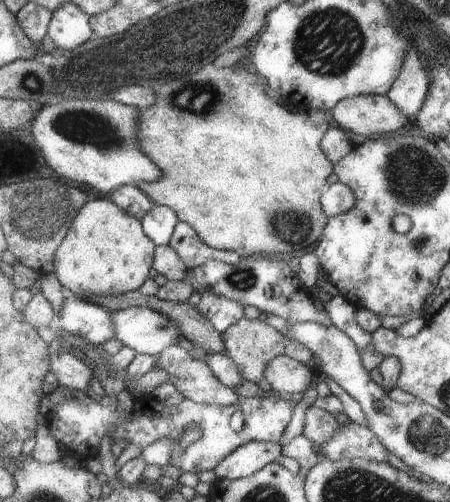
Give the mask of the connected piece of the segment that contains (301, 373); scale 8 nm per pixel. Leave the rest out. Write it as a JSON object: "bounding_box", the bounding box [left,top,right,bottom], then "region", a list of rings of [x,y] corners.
{"bounding_box":[264,355,315,395],"region":[[[284,355],[275,357],[267,365],[264,377],[272,385],[272,390],[286,395],[304,393],[312,385],[315,373],[306,364]]]}

